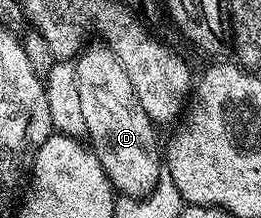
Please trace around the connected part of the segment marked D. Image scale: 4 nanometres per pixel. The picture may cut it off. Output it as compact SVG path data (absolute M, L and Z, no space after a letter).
M106 45L98 46L84 46L74 60L86 138L116 192L144 199L158 185L161 176L161 155L155 152L156 128L145 109L141 109L141 101L137 101L137 93L133 93L129 73L125 73L121 61Z

